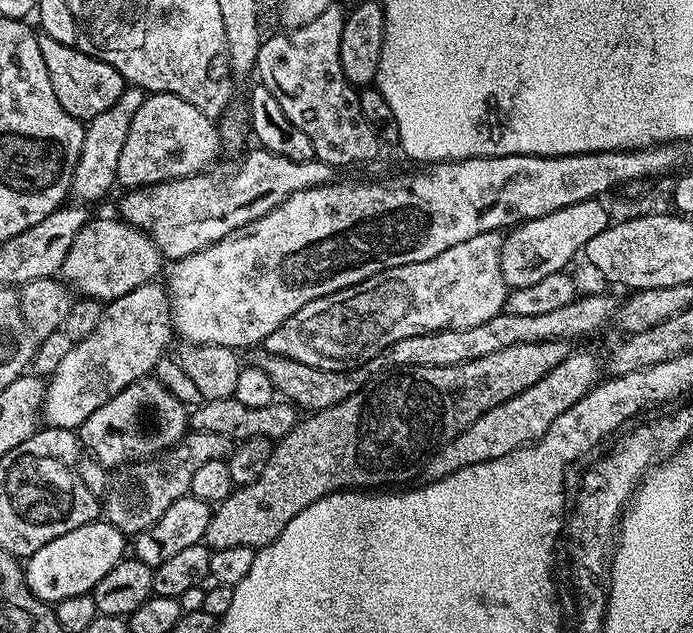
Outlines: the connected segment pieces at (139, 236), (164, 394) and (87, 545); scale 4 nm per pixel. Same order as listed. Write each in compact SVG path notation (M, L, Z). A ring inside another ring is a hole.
M92 218L82 226L78 238L74 238L70 254L66 254L66 262L62 262L59 275L81 297L111 302L130 294L130 290L138 286L153 283L159 277L156 275L160 272L160 264L162 257L158 246L154 246L145 232L140 232L119 218Z
M155 378L136 380L126 390L114 394L78 429L78 439L98 463L109 470L125 464L135 464L138 460L155 458L167 452L189 431L189 409L162 382Z
M97 522L78 526L78 530L70 530L70 534L62 534L62 538L54 538L54 542L46 542L42 550L27 557L24 577L32 593L39 600L55 602L62 598L74 598L74 594L91 592L119 560L125 559L125 533L107 522Z

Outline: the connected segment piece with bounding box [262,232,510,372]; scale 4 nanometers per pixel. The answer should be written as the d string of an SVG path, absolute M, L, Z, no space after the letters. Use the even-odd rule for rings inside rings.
M483 232L474 238L466 238L466 242L458 242L458 246L450 246L450 250L442 250L442 254L426 262L394 266L354 286L343 288L334 294L326 294L302 306L298 314L286 318L286 322L282 322L282 326L278 326L274 334L265 338L263 351L273 352L275 356L285 356L294 362L306 362L306 366L345 372L348 368L356 368L379 356L394 342L402 342L402 338L441 332L443 328L462 330L470 326L482 326L482 322L490 322L490 318L499 316L504 311L504 302L510 291L502 278L500 265L503 245L504 236L500 232Z

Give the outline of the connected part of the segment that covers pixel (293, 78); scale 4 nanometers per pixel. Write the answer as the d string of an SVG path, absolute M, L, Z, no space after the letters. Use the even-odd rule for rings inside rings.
M333 2L318 18L306 22L304 26L280 30L277 36L272 36L261 43L254 69L259 83L274 94L278 106L282 106L286 118L298 126L298 130L306 133L310 138L310 146L314 146L316 159L328 164L333 170L348 168L351 164L364 164L372 160L382 149L382 141L376 135L374 126L366 122L366 114L362 114L362 106L358 106L360 97L357 85L352 84L342 74L342 60L340 58L340 47L342 46L342 26L344 25L345 9L339 8L339 3Z

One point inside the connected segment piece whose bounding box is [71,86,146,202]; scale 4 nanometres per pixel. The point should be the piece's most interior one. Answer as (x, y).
(104, 136)

